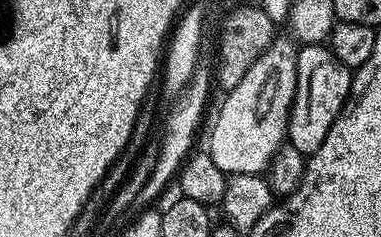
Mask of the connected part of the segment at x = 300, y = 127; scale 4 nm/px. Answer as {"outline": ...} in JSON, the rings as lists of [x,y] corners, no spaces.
{"outline":[[[328,44],[301,45],[297,49],[297,90],[289,112],[287,134],[288,144],[293,145],[295,151],[306,155],[319,151],[323,139],[327,139],[327,131],[331,131],[331,123],[335,123],[346,99],[349,98],[352,82],[351,70],[339,63],[339,59],[335,59]]]}

